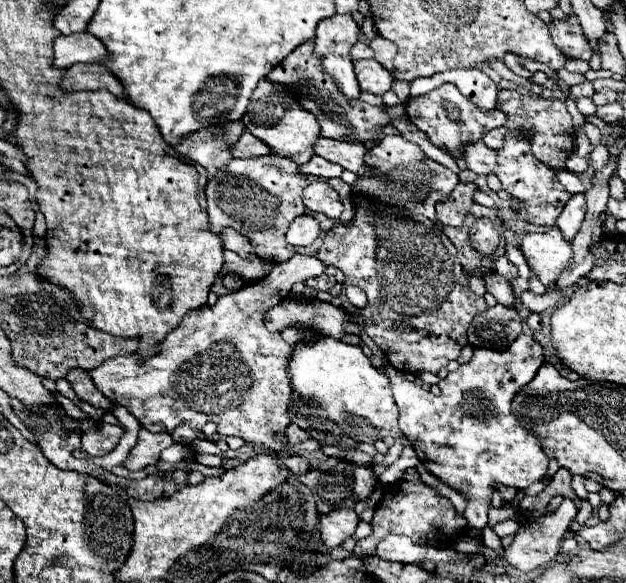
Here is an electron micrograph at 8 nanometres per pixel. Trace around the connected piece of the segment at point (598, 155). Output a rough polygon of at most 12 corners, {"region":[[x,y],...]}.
{"region":[[596,145],[590,153],[590,165],[602,169],[608,161],[606,145]]}

